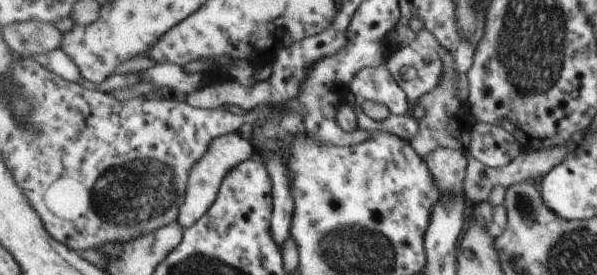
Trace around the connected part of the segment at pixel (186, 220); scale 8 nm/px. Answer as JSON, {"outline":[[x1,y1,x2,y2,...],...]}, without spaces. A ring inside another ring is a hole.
{"outline":[[232,132,225,136,218,136,207,149,207,152,199,159,193,169,190,170,190,178,187,190,180,208,178,221,185,229,197,224,210,211,214,202,218,199,223,180,226,179,230,170,235,169,238,164,253,158,257,154,252,140,243,138,241,134]]}

